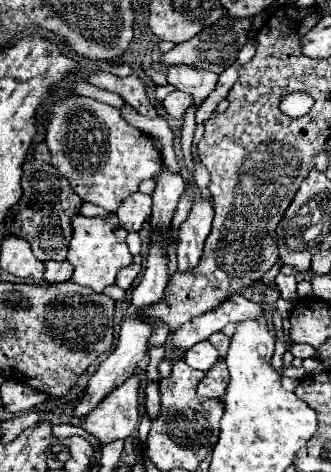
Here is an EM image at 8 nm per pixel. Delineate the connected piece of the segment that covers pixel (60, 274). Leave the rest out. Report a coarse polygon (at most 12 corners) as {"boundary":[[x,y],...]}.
{"boundary":[[45,262],[45,280],[67,282],[73,274],[69,262]]}

